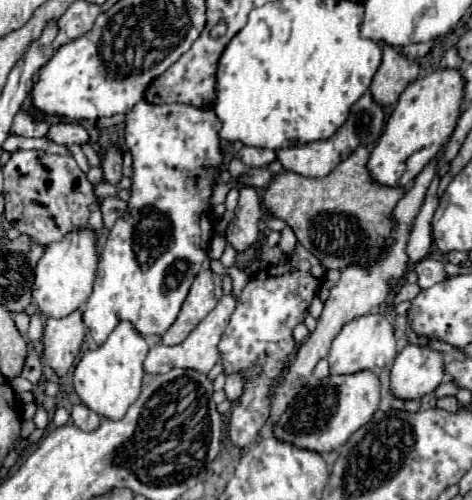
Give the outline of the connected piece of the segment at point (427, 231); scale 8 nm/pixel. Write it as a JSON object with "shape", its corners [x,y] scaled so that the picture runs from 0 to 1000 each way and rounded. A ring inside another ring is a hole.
{"shape":[[[922,352],[922,360],[913,364],[913,372],[905,380],[900,408],[892,412],[892,424],[879,436],[879,456],[875,456],[875,468],[871,468],[867,488],[862,488],[862,508],[867,508],[871,528],[900,516],[913,500],[913,436],[917,436],[917,424],[926,416],[926,392],[922,392],[926,372],[930,372],[930,356]]]}

